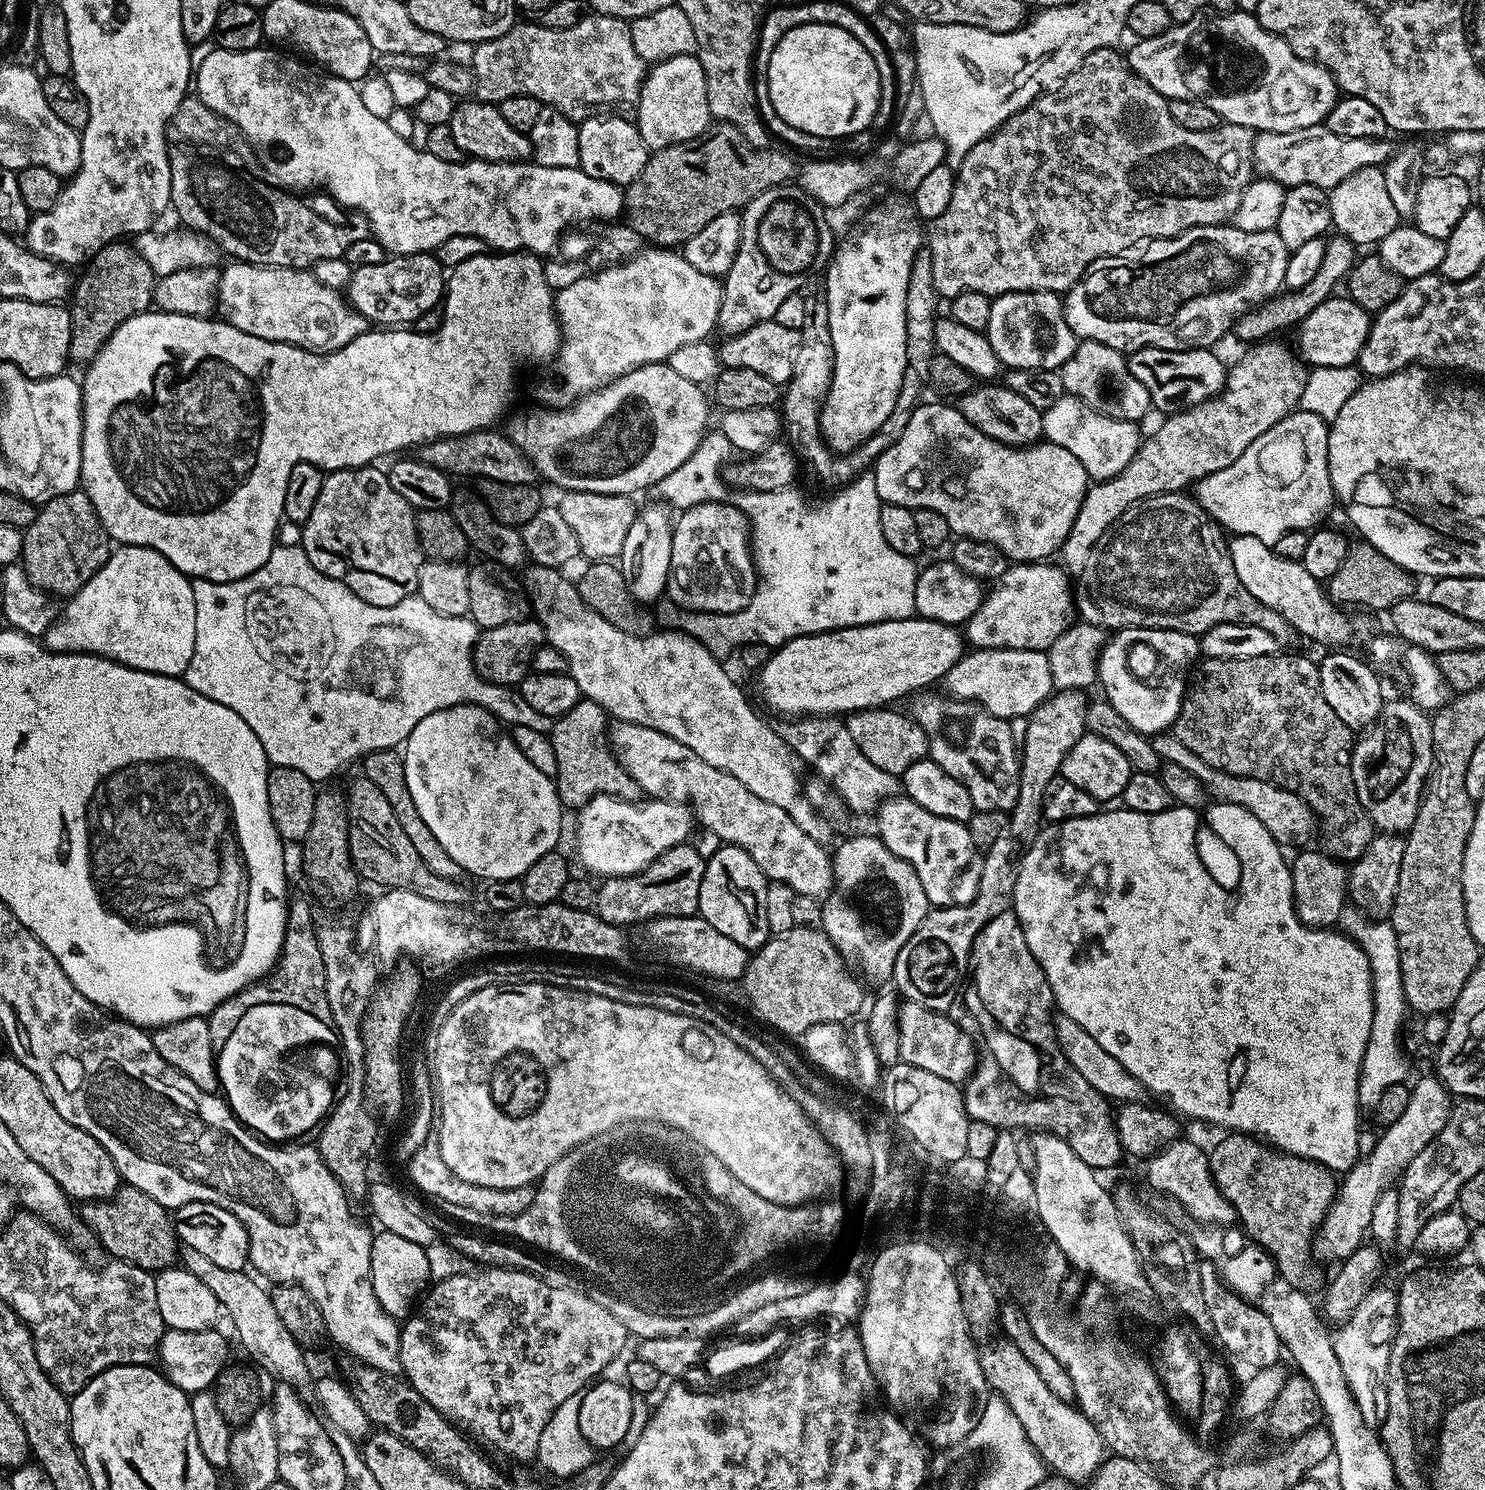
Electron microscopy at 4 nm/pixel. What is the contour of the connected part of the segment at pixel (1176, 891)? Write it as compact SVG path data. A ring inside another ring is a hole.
M1223 802L1213 804L1213 808L1208 808L1204 812L1204 824L1228 847L1229 854L1236 859L1236 865L1228 873L1220 872L1215 876L1204 865L1204 860L1200 857L1199 850L1196 849L1196 839L1200 836L1200 816L1196 813L1197 809L1195 807L1173 806L1162 810L1158 814L1142 814L1123 806L1117 806L1117 808L1110 809L1109 812L1098 810L1092 816L1086 818L1058 820L1041 827L1039 834L1036 835L1036 841L1030 846L1030 850L1026 850L1026 854L1020 863L1018 882L1014 882L1014 898L1012 899L1011 911L1016 913L1018 922L1022 926L1022 934L1026 934L1026 946L1030 946L1030 954L1034 954L1038 966L1042 966L1042 970L1050 982L1055 1007L1063 1015L1074 1018L1074 1022L1078 1022L1078 1026L1082 1026L1082 1030L1086 1030L1086 1034L1090 1034L1090 1038L1094 1038L1094 1042L1098 1042L1098 1046L1102 1046L1102 1050L1106 1050L1106 1054L1118 1058L1118 1062L1122 1062L1122 1066L1126 1070L1130 1070L1130 1074L1134 1074L1134 1078L1138 1078L1138 1082L1144 1087L1145 1093L1151 1094L1153 1092L1154 1095L1161 1096L1165 1100L1163 1103L1173 1113L1179 1114L1181 1117L1189 1116L1192 1120L1205 1120L1208 1124L1217 1124L1218 1127L1224 1128L1220 1130L1259 1138L1279 1152L1288 1152L1292 1156L1313 1160L1322 1165L1328 1160L1357 1160L1356 1121L1362 1115L1360 1099L1358 1098L1358 1082L1362 1070L1362 1058L1366 1054L1366 1042L1370 1042L1370 1026L1374 1022L1370 962L1356 942L1351 940L1349 936L1344 935L1343 932L1332 928L1308 928L1298 918L1292 901L1292 870L1289 861L1287 859L1284 861L1285 849L1271 837L1266 826L1250 810L1243 809L1242 806Z

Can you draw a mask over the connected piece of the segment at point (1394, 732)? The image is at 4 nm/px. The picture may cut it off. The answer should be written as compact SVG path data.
M1389 699L1378 718L1359 733L1352 745L1352 781L1358 802L1364 807L1364 813L1372 819L1373 825L1384 834L1404 834L1412 827L1420 809L1424 785L1432 773L1432 722L1429 713L1416 707L1411 699L1403 699Z

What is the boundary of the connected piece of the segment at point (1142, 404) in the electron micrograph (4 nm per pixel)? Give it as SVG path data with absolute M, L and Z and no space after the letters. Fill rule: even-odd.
M1080 340L1074 354L1058 371L1067 395L1076 396L1083 404L1106 418L1140 422L1152 408L1152 399L1146 386L1142 386L1142 382L1130 374L1125 353L1110 346L1102 346L1102 342Z

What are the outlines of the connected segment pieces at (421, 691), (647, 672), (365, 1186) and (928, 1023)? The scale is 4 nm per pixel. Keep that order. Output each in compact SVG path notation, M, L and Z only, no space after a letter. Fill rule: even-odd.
M279 545L273 548L270 558L254 574L246 578L238 578L234 582L219 584L209 580L192 580L194 590L194 610L196 621L194 622L194 658L190 658L190 666L185 670L183 679L198 694L206 694L206 698L214 698L214 702L222 702L222 706L230 706L254 734L258 734L258 742L262 742L262 750L266 750L266 758L269 765L278 768L299 770L306 774L313 782L328 780L339 768L347 766L351 760L359 761L370 752L378 750L399 749L408 735L426 718L426 714L434 714L438 710L446 710L460 705L476 705L490 710L497 720L508 726L530 726L530 730L548 732L550 718L546 714L538 714L527 704L526 698L522 698L515 687L502 684L492 684L484 680L478 674L474 653L476 640L479 638L481 629L476 627L475 622L468 616L447 616L430 610L430 605L422 602L420 595L402 598L394 606L370 606L370 602L362 602L354 590L350 590L342 582L322 574L306 558L303 547Z
M533 563L532 568L525 567L522 587L528 593L531 611L535 619L544 627L544 638L549 645L556 647L566 656L569 663L568 675L578 682L581 697L598 702L609 717L616 720L634 722L638 726L650 726L650 730L658 730L670 738L678 738L682 746L690 746L702 762L710 762L710 766L718 766L726 774L738 778L742 786L746 786L758 798L766 798L766 802L774 802L774 806L782 806L794 822L798 822L801 830L806 830L810 838L819 844L827 845L832 836L832 828L824 816L816 813L816 808L804 797L800 789L800 776L796 773L797 761L794 753L784 741L783 735L776 732L752 709L744 692L732 681L732 676L723 668L721 657L710 654L700 640L675 630L653 630L649 636L626 634L626 630L618 630L602 614L598 614L583 598L580 589L563 575L559 568L550 568L546 564Z
M346 1074L346 1084L348 1089L345 1090L344 1097L335 1101L332 1111L328 1113L319 1129L321 1132L318 1147L322 1162L326 1162L330 1174L338 1178L349 1197L357 1198L356 1196L363 1197L370 1187L368 1155L376 1144L377 1117L366 1103L364 1074Z
M904 1000L897 1010L898 1050L903 1063L918 1066L918 1070L927 1070L929 1074L938 1074L938 1078L963 1085L976 1071L978 1048L974 1040L972 1045L971 1038L950 1017L918 1002Z

